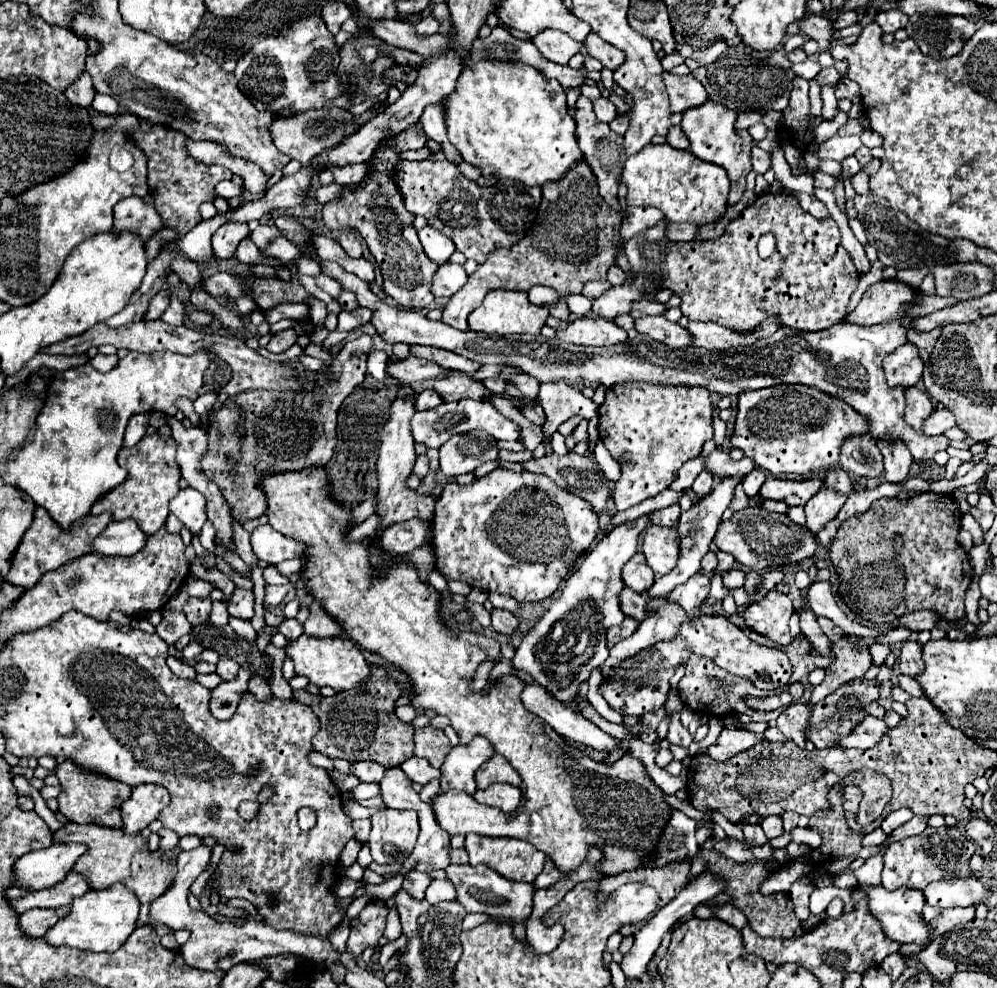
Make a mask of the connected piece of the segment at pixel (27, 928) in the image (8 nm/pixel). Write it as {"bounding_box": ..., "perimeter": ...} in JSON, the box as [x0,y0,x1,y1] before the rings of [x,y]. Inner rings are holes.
{"bounding_box":[19,907,67,937],"perimeter":[[[67,907],[59,909],[29,909],[19,915],[19,929],[27,937],[43,937],[45,931],[55,925],[63,915],[67,915]]]}

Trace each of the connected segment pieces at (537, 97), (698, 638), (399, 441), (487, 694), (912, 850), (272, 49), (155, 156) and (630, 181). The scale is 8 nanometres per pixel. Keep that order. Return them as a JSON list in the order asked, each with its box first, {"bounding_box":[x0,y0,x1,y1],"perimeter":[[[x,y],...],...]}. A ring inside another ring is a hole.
[{"bounding_box":[443,63,583,187],"perimeter":[[[479,63],[479,67],[471,67],[471,71],[459,75],[455,91],[443,103],[449,141],[459,149],[463,161],[481,169],[483,177],[515,179],[525,185],[543,187],[547,181],[561,181],[583,159],[575,139],[575,119],[567,109],[565,89],[555,79],[543,79],[533,67]]]},{"bounding_box":[599,573,791,717],"perimeter":[[[701,573],[693,575],[687,583],[683,583],[683,587],[677,587],[677,591],[667,595],[667,599],[679,601],[679,605],[685,607],[689,617],[697,617],[697,619],[685,623],[683,631],[673,641],[657,643],[657,645],[651,645],[639,651],[639,655],[625,659],[621,667],[615,667],[611,675],[605,681],[601,681],[599,691],[613,711],[619,711],[621,715],[643,717],[649,711],[661,709],[667,699],[669,679],[673,677],[675,669],[689,659],[691,653],[699,653],[699,655],[713,659],[719,667],[727,669],[733,675],[753,681],[755,687],[759,689],[775,691],[787,685],[791,677],[791,663],[789,663],[789,657],[783,653],[783,649],[765,647],[765,645],[751,641],[741,627],[733,625],[723,615],[703,615],[699,611],[699,605],[707,595],[709,595],[709,577]]]},{"bounding_box":[377,399,435,527],"perimeter":[[[395,399],[391,405],[391,415],[389,421],[383,425],[383,437],[381,437],[381,449],[379,449],[379,459],[377,459],[377,475],[379,475],[379,491],[377,491],[377,513],[383,517],[381,527],[419,517],[423,521],[429,521],[433,515],[435,507],[435,497],[423,495],[413,491],[407,485],[409,475],[413,473],[415,467],[415,445],[413,445],[413,435],[411,435],[411,419],[415,415],[415,401],[405,401],[405,399]]]},{"bounding_box":[259,467,673,875],"perimeter":[[[307,467],[303,471],[281,471],[281,473],[267,473],[259,481],[259,489],[263,491],[267,499],[267,517],[269,525],[283,533],[289,539],[301,541],[305,545],[303,555],[299,557],[303,561],[303,567],[299,571],[301,581],[307,587],[307,593],[321,603],[323,611],[335,619],[335,623],[341,625],[341,629],[347,633],[349,639],[353,639],[363,649],[381,655],[391,665],[395,665],[401,673],[405,673],[411,679],[411,705],[415,709],[433,709],[439,715],[449,717],[453,729],[459,735],[461,745],[471,743],[473,737],[481,735],[485,737],[493,751],[503,755],[511,767],[521,777],[521,805],[513,813],[503,813],[497,807],[490,807],[477,803],[473,796],[462,791],[440,792],[433,801],[433,811],[437,815],[439,825],[449,835],[467,835],[467,833],[479,833],[487,837],[513,837],[523,839],[535,845],[539,851],[543,851],[555,867],[569,875],[575,871],[589,855],[591,847],[601,849],[603,857],[595,865],[595,871],[609,875],[619,875],[623,871],[633,871],[639,867],[647,867],[647,863],[655,857],[655,847],[659,843],[659,837],[665,829],[665,825],[671,819],[673,807],[665,801],[665,793],[659,789],[659,785],[651,779],[647,767],[627,755],[621,757],[615,763],[595,761],[589,755],[585,755],[575,745],[565,743],[561,735],[555,735],[555,741],[545,735],[545,723],[531,711],[527,711],[521,705],[521,691],[525,689],[523,681],[513,675],[503,675],[501,679],[493,681],[487,691],[471,691],[471,683],[475,677],[477,667],[491,659],[501,657],[501,645],[485,637],[483,633],[475,631],[461,631],[455,633],[445,621],[441,619],[441,593],[433,589],[429,583],[423,583],[419,579],[419,569],[411,563],[401,563],[401,559],[387,555],[379,547],[379,561],[385,563],[383,573],[371,563],[371,537],[365,537],[361,541],[347,541],[353,521],[353,511],[345,507],[343,503],[333,499],[329,473],[325,467]],[[507,689],[515,689],[515,701],[511,699],[511,705],[505,703]]]},{"bounding_box":[883,827,975,891],"perimeter":[[[927,827],[921,835],[907,837],[903,841],[895,841],[889,845],[887,853],[883,855],[883,887],[893,891],[899,887],[909,889],[925,889],[933,881],[951,881],[951,879],[971,879],[973,871],[969,867],[969,861],[975,853],[975,843],[971,839],[953,839],[949,835],[939,835],[937,829]]]},{"bounding_box":[233,17,343,115],"perimeter":[[[307,17],[299,19],[299,23],[293,23],[279,35],[271,35],[255,43],[253,49],[237,61],[237,69],[233,73],[239,81],[239,89],[243,91],[243,95],[259,111],[271,111],[275,115],[293,115],[309,109],[323,109],[327,99],[343,95],[341,87],[343,83],[339,83],[337,79],[337,67],[339,67],[339,47],[333,41],[333,35],[327,31],[325,21],[321,17]]]},{"bounding_box":[131,127,233,237],"perimeter":[[[153,127],[149,133],[137,129],[131,133],[131,139],[149,159],[149,195],[155,199],[157,213],[167,227],[177,227],[179,237],[183,237],[201,221],[199,205],[213,201],[217,197],[215,185],[223,179],[231,179],[233,173],[219,165],[195,161],[185,149],[185,135],[171,127]]]},{"bounding_box":[623,143,729,223],"perimeter":[[[649,143],[635,155],[631,155],[623,167],[623,183],[627,185],[627,207],[629,205],[653,205],[663,211],[669,221],[709,223],[723,217],[727,209],[729,177],[727,171],[715,163],[697,159],[691,151],[675,149],[667,143]]]}]

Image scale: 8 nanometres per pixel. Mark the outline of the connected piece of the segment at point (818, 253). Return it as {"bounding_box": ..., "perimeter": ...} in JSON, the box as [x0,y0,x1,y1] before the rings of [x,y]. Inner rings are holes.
{"bounding_box":[645,193,859,331],"perimeter":[[[765,193],[757,197],[755,203],[733,219],[725,233],[717,239],[645,247],[645,255],[651,255],[651,259],[659,259],[663,263],[663,273],[667,275],[663,287],[681,297],[683,315],[687,315],[691,321],[715,321],[723,327],[739,329],[755,327],[759,319],[765,319],[765,309],[773,309],[783,319],[783,325],[799,331],[827,329],[843,319],[859,281],[859,271],[847,249],[841,245],[837,223],[833,219],[815,219],[801,207],[795,195],[785,193]],[[765,233],[773,233],[777,237],[777,247],[771,259],[761,259],[757,255],[757,241]]]}

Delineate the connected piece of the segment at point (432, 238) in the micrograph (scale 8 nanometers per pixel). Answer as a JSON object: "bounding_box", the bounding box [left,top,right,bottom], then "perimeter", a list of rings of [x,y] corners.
{"bounding_box":[419,225,455,265],"perimeter":[[[429,225],[419,231],[419,239],[421,239],[421,245],[423,245],[427,257],[439,265],[447,263],[455,251],[455,243],[451,243],[451,239],[443,237],[439,231],[435,231]]]}

